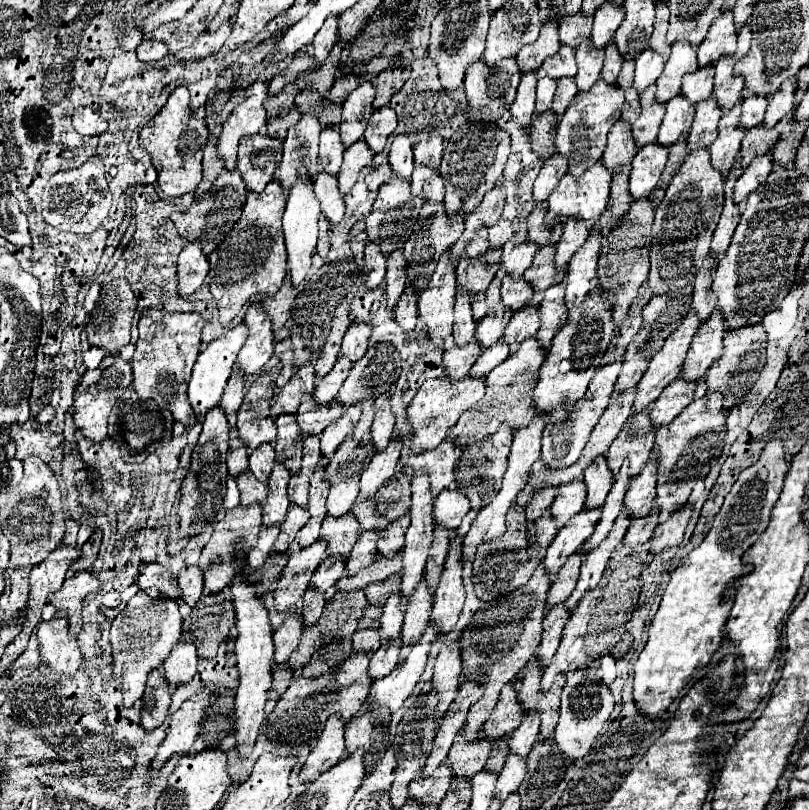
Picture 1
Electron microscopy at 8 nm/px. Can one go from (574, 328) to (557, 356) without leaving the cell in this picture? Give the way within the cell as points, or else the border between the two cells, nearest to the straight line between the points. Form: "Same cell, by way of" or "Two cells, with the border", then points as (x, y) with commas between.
Same cell, by way of (564, 343)

